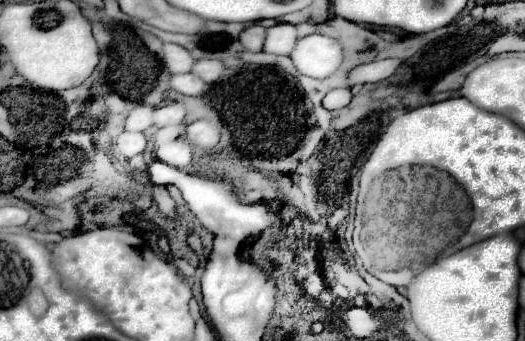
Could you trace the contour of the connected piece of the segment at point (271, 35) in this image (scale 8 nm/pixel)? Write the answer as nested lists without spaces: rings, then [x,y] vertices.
[[[275,24],[275,26],[267,28],[267,40],[265,40],[263,52],[289,56],[293,52],[297,40],[299,40],[299,34],[293,24]]]

